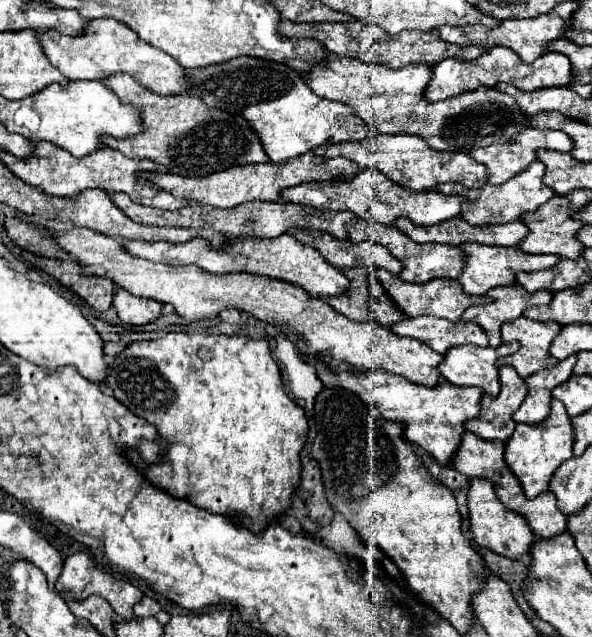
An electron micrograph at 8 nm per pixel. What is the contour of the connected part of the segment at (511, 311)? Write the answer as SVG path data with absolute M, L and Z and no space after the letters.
M497 286L487 292L487 296L493 298L489 304L469 306L469 310L463 314L463 320L477 322L489 336L489 344L493 348L501 346L501 324L519 318L525 308L535 304L549 304L553 300L553 294L547 290L529 294L521 286Z

